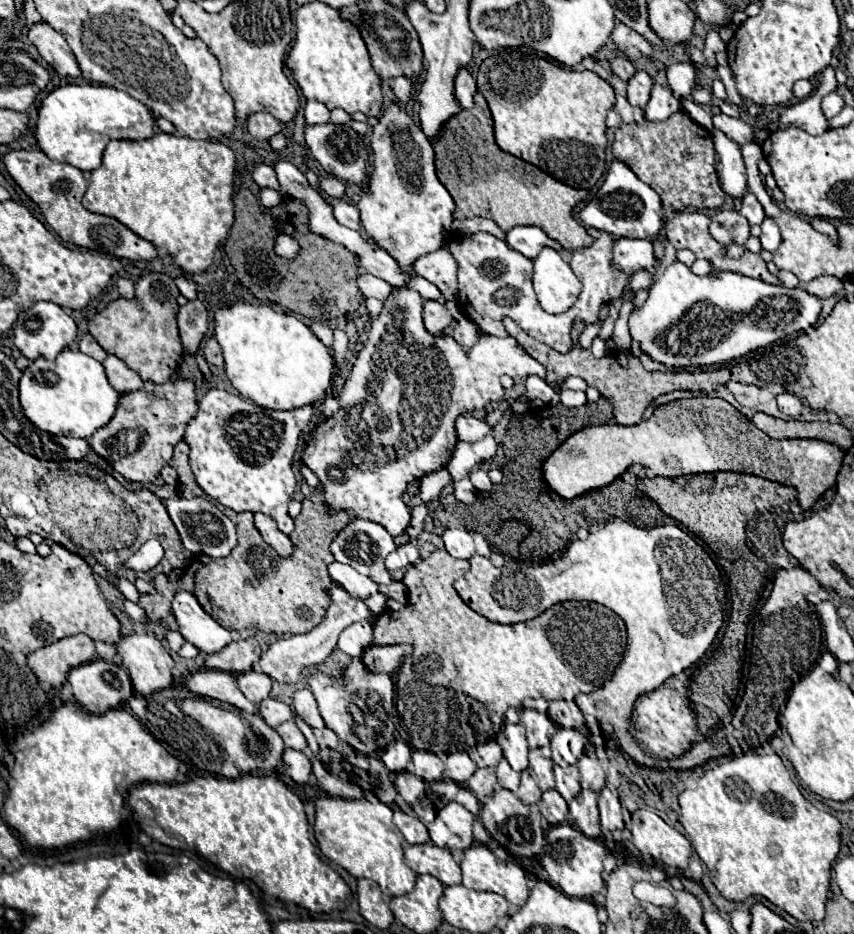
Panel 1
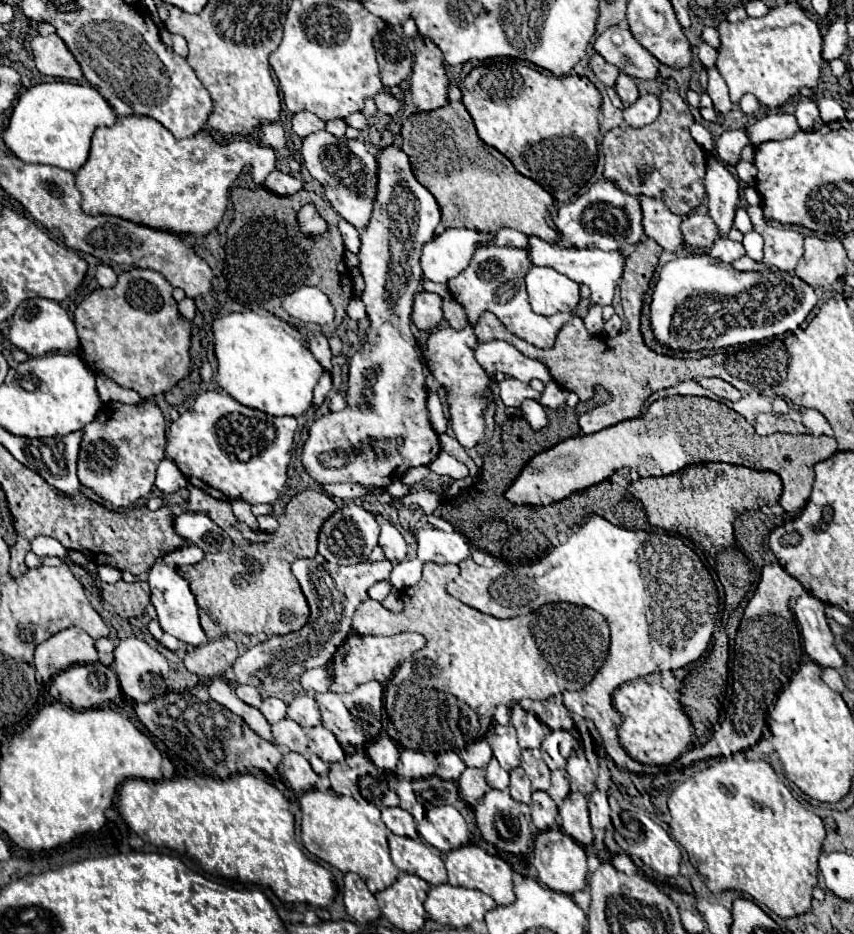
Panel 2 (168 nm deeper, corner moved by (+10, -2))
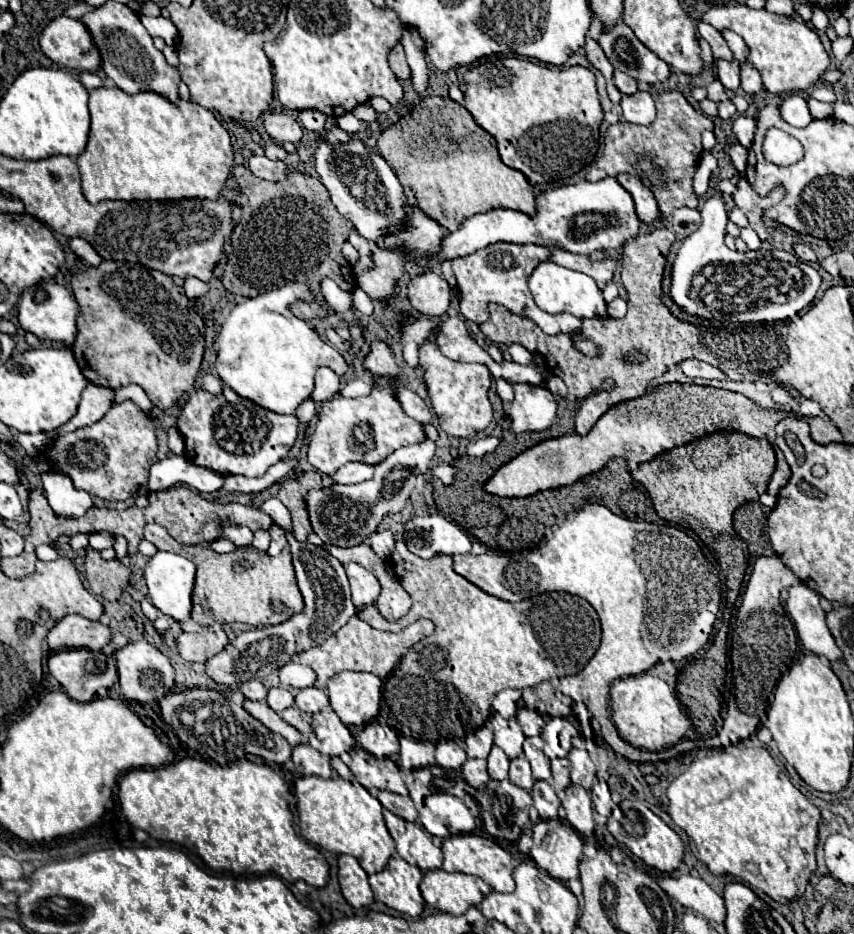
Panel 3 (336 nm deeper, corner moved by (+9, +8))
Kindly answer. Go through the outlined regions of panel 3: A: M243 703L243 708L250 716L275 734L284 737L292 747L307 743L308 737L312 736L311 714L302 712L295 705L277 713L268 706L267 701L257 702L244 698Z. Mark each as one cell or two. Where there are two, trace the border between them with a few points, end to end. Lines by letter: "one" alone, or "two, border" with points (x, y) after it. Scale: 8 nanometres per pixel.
A: two, border (279, 713), (283, 719), (307, 737)

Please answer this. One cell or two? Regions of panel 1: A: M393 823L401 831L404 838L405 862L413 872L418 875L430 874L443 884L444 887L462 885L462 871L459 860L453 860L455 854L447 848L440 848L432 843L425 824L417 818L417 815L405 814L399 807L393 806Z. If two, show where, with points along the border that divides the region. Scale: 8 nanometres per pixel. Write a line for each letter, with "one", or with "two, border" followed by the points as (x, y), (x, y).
A: two, border (431, 842), (417, 843), (404, 844)

